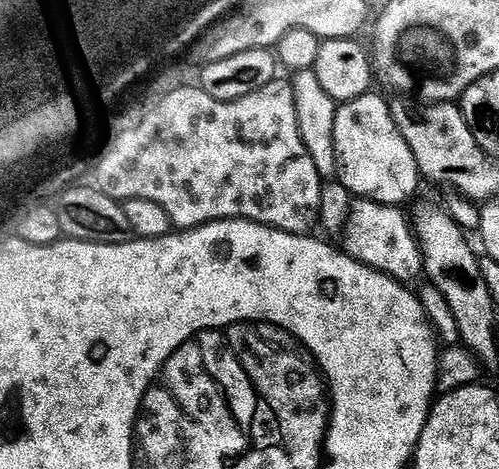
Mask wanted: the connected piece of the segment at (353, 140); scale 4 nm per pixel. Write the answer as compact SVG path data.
M367 93L351 103L341 104L336 113L334 140L340 181L359 199L402 205L405 199L413 197L420 184L416 157L412 157L412 149L408 149L408 141L404 141L396 125L391 104L374 94Z

